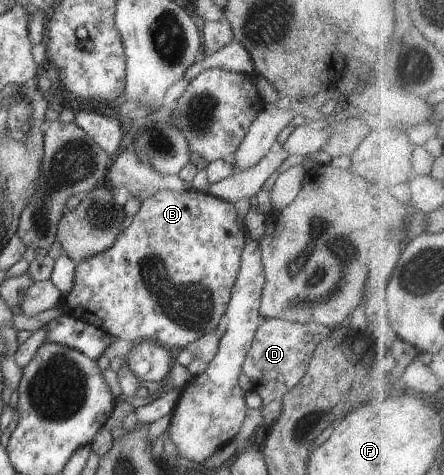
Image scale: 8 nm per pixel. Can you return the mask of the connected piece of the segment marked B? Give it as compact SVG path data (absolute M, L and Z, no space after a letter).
M193 189L180 192L158 191L151 198L141 201L139 211L135 213L132 223L118 235L115 243L108 250L78 262L75 272L76 278L71 291L62 294L58 305L53 309L56 311L57 307L60 307L60 310L65 314L97 326L115 339L119 338L133 343L141 340L153 340L171 351L172 349L176 349L176 351L184 349L187 343L203 337L206 333L215 331L219 320L226 315L232 289L240 270L242 249L248 240L248 236L245 235L247 234L246 231L243 233L241 227L237 225L237 215L234 204L209 193L199 193Z

